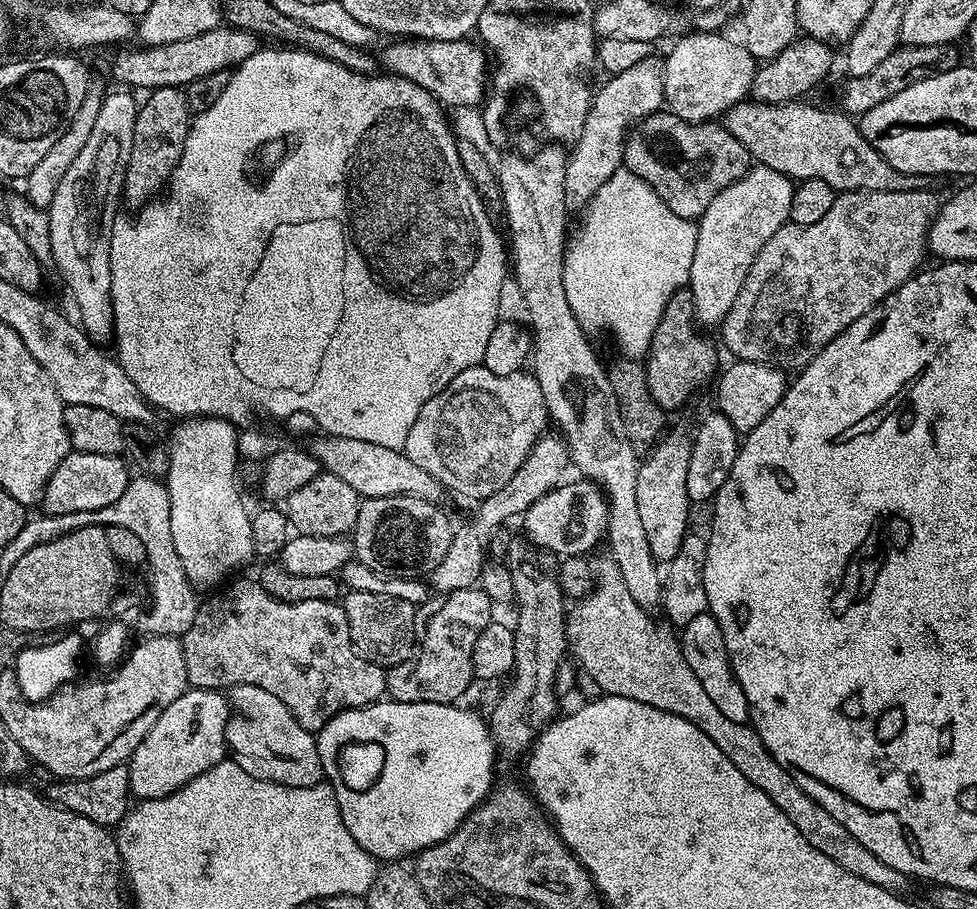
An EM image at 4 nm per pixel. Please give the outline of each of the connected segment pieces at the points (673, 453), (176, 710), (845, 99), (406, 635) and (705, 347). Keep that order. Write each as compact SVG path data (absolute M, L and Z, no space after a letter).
M668 432L652 448L648 457L640 460L638 470L638 514L646 529L646 539L650 542L650 554L658 562L669 562L679 554L688 527L688 507L686 494L686 466L692 457L692 436L684 432Z
M189 687L154 722L150 734L142 738L127 761L131 795L137 801L169 796L186 786L195 776L225 759L224 735L230 715L230 700L223 691Z
M948 44L938 46L899 45L870 74L847 79L848 82L842 90L841 109L852 116L864 115L874 106L878 106L887 98L894 97L899 91L906 90L916 82L925 81L926 78L959 67L960 60L958 60L957 50L955 45Z
M348 590L343 593L342 607L346 622L350 622L350 638L362 658L387 670L406 662L414 655L418 647L417 605L385 594Z
M685 286L678 289L666 303L666 310L662 310L662 318L658 318L658 326L654 326L654 338L644 364L650 394L665 413L682 407L699 388L706 387L708 383L709 387L717 379L716 348L699 330L692 289Z

